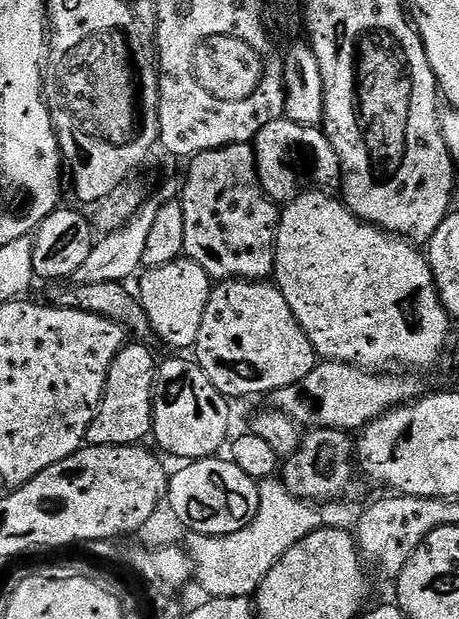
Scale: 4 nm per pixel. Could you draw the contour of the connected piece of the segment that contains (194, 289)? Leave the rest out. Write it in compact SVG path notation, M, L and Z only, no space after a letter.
M180 258L165 266L146 269L138 280L137 299L147 312L150 329L171 348L194 349L197 334L201 334L201 318L205 318L205 306L211 297L211 276L197 262Z

